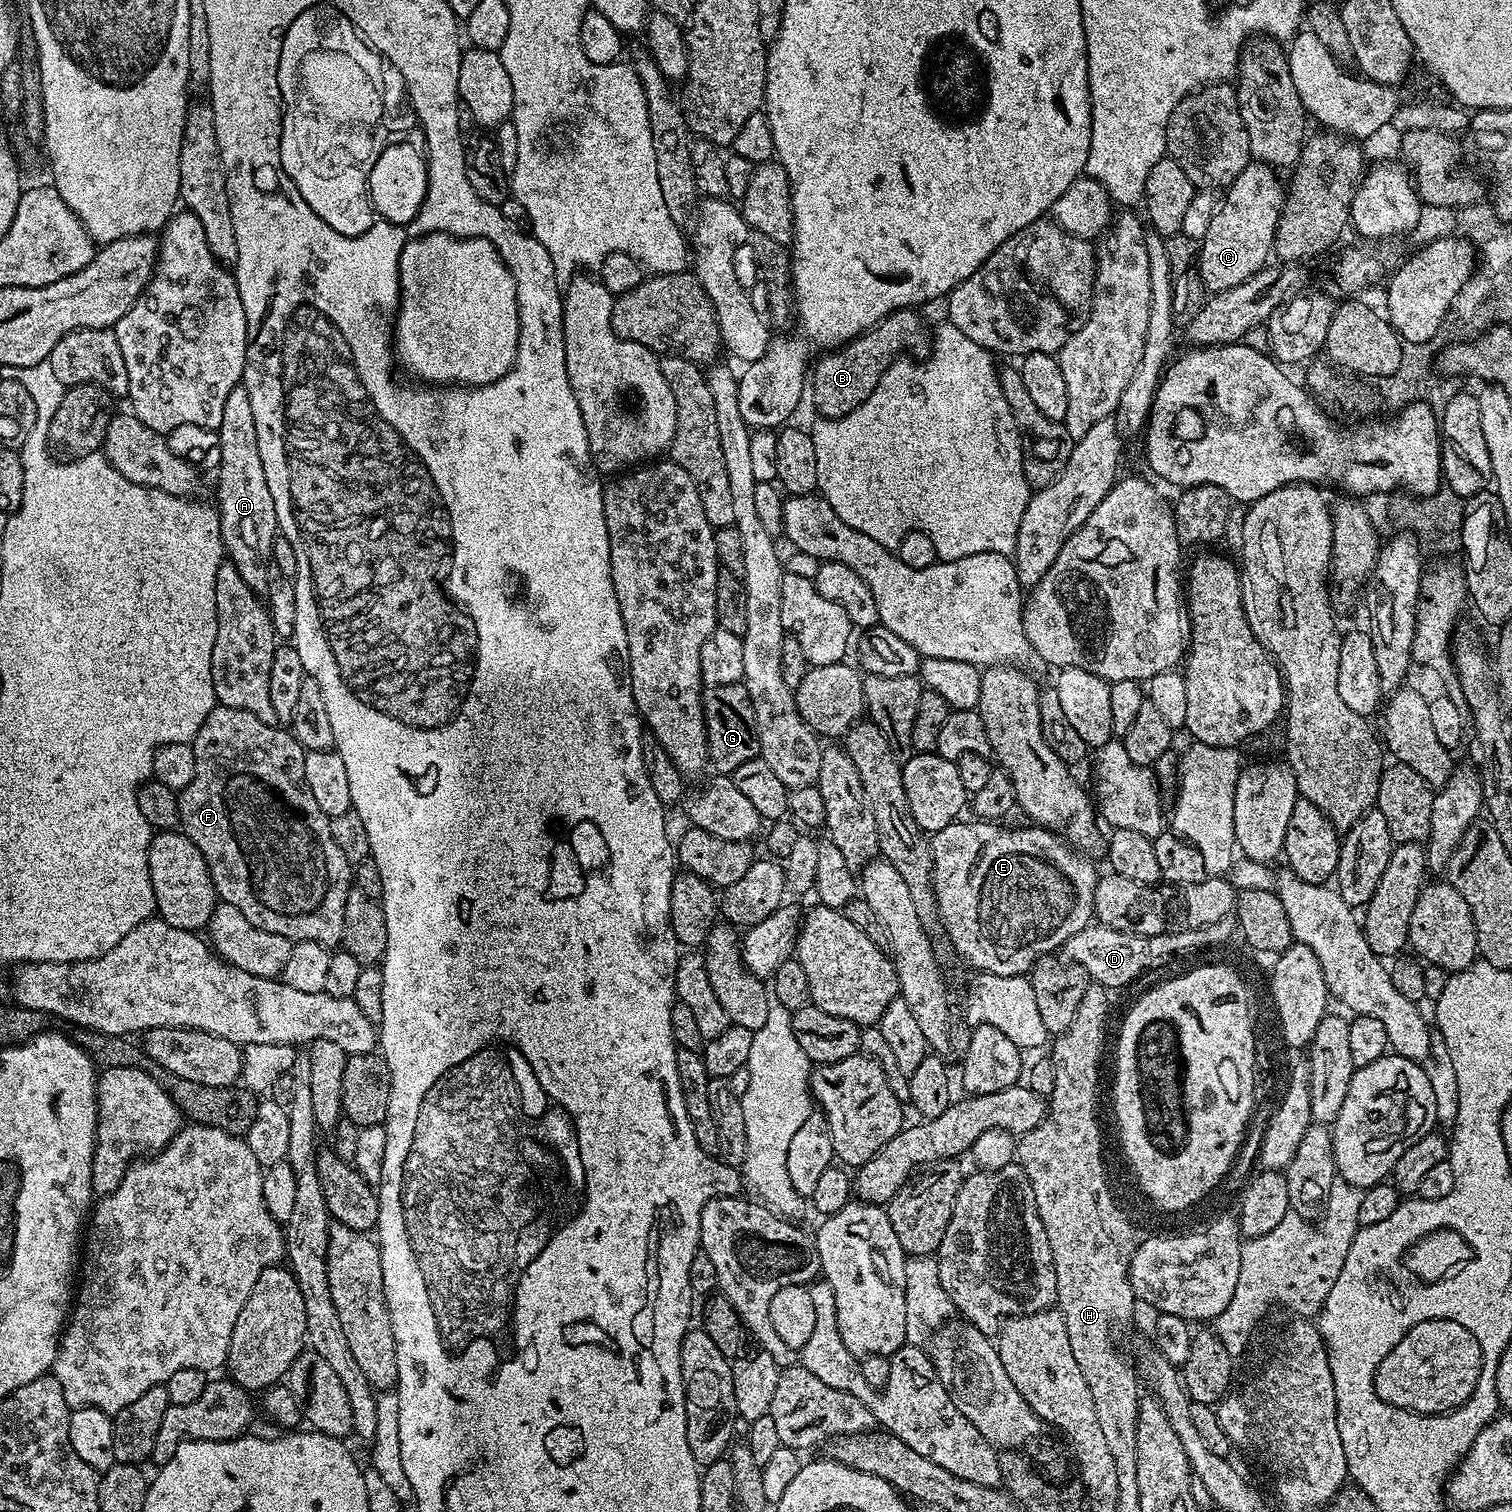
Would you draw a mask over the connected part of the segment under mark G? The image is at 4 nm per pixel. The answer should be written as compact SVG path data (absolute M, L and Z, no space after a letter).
M743 682L739 684L727 684L726 686L714 686L713 688L705 687L704 693L704 725L708 731L708 759L711 767L716 767L715 771L720 774L730 774L734 770L738 770L738 766L742 766L742 762L750 762L757 759L760 755L760 743L758 742L758 726L754 722L754 706L750 706L750 694L746 690Z

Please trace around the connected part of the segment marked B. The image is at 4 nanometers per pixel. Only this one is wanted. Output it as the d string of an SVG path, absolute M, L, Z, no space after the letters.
M898 308L886 319L878 321L869 332L839 348L825 351L821 355L824 357L815 361L810 372L810 396L812 392L812 400L823 419L837 420L866 402L874 386L878 386L882 374L901 354L911 354L920 362L927 360L934 347L934 336L918 313L910 308Z

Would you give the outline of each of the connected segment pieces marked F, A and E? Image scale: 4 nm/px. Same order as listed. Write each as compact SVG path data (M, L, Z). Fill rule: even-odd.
M217 706L215 710L202 722L202 730L198 730L196 739L191 741L194 754L194 778L190 778L190 786L179 792L180 797L180 823L179 827L202 850L206 858L206 866L210 870L210 878L216 887L216 895L221 901L230 906L238 906L246 919L254 922L258 930L266 930L270 934L285 936L287 940L299 942L309 940L325 946L336 946L343 938L343 915L345 913L346 898L349 891L354 888L354 868L348 863L346 854L334 842L330 835L330 817L322 814L318 802L314 802L314 794L306 786L306 766L302 747L287 727L267 724L262 718L254 718L254 714L246 714L246 710L234 710Z
M243 383L230 390L222 406L222 422L218 429L222 442L222 458L216 480L216 496L220 499L220 541L224 543L227 563L235 566L238 574L246 581L246 586L258 594L267 593L268 585L274 576L272 544L278 535L274 498L270 498L270 486L266 486L266 470L262 466L262 454L258 454L258 430L254 430L254 410L250 407L250 394Z
M951 822L945 829L931 833L932 845L932 889L936 895L936 909L940 915L940 924L952 943L952 948L968 964L973 964L973 969L990 974L1003 976L1022 976L1031 973L1033 964L1042 956L1055 953L1074 934L1093 923L1094 890L1098 879L1098 871L1087 860L1087 855L1081 854L1073 845L1065 842L1057 833L1049 832L1039 826L1028 828L1000 828L996 822L975 822L976 824L960 824Z

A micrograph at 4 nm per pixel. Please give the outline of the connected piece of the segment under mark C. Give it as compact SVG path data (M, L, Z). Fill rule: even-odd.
M1250 163L1246 166L1246 170L1242 170L1242 174L1238 174L1238 178L1234 178L1234 182L1228 185L1223 193L1224 200L1222 196L1217 203L1216 210L1210 218L1210 226L1198 244L1198 275L1201 285L1209 293L1230 290L1230 286L1246 282L1246 278L1250 278L1269 263L1268 255L1271 257L1274 252L1276 227L1280 221L1280 211L1284 209L1286 195L1285 185L1283 183L1280 185L1280 180L1276 176L1279 175L1269 164Z

